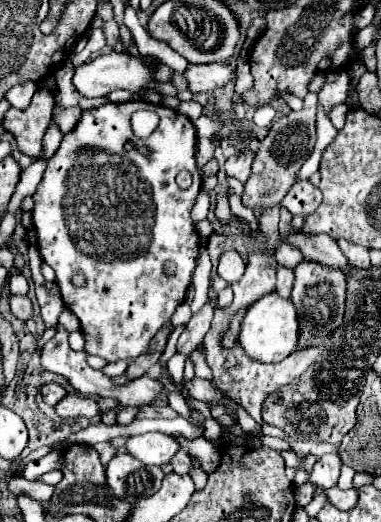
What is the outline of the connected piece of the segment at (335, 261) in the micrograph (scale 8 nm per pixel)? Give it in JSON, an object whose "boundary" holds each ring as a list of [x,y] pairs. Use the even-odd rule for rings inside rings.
{"boundary":[[[295,234],[295,236],[289,236],[287,242],[299,246],[299,250],[307,260],[319,262],[331,268],[339,268],[341,272],[345,272],[345,276],[353,276],[353,266],[347,262],[347,258],[343,256],[343,252],[339,250],[337,242],[331,236],[317,234],[309,238],[305,234]]]}

